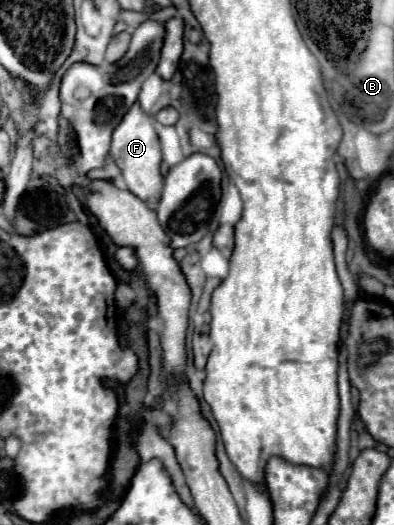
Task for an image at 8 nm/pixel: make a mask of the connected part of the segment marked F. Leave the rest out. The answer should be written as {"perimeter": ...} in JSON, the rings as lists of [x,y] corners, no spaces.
{"perimeter":[[[135,103],[123,121],[113,131],[111,141],[111,155],[117,163],[117,167],[123,173],[123,179],[127,183],[127,189],[137,195],[143,201],[157,201],[161,189],[163,189],[163,177],[161,177],[161,143],[153,129],[153,119],[141,109],[139,103]]]}

